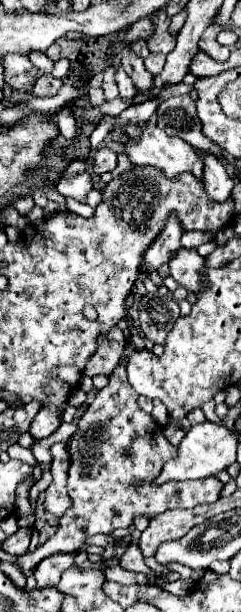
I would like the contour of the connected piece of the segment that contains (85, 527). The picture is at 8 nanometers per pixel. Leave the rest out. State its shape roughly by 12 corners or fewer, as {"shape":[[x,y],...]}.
{"shape":[[123,366],[67,442],[73,506],[17,560],[49,554],[173,508],[219,498],[223,482],[155,484],[177,456],[137,404]]}

